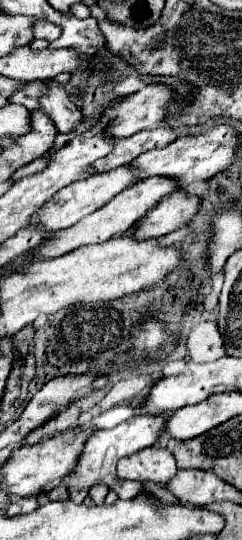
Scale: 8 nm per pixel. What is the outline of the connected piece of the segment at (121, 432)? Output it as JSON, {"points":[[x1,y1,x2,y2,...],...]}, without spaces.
{"points":[[168,414,164,416,134,416,110,430,98,430,94,432,86,446,84,446,84,452,74,468,72,474,68,474,68,478,64,478,64,482,68,484,70,488,70,500,74,504,80,504,86,496,88,496,88,488,96,482,104,482,108,484,110,490,114,490,118,494,118,498,134,498,136,494,142,492,142,486,138,482,122,482,118,480,116,476,116,462,128,454,134,454,138,452,140,448,146,448,146,446,154,446,158,442,158,436,160,436,160,428,164,428,164,420,168,420]]}

